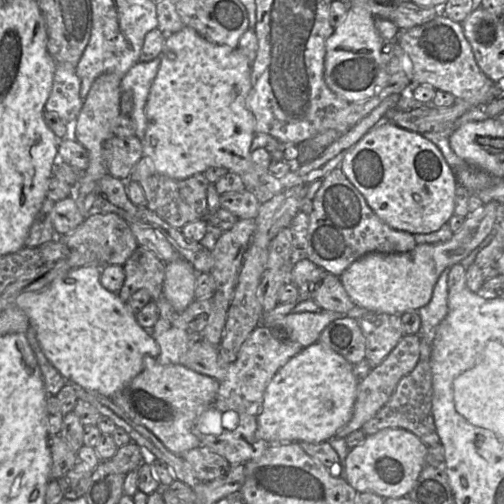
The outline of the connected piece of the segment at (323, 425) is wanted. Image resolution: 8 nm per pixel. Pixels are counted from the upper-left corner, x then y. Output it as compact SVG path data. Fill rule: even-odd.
M317 341L303 348L268 384L262 413L257 419L257 438L276 445L329 441L350 421L358 383L353 365L327 345Z

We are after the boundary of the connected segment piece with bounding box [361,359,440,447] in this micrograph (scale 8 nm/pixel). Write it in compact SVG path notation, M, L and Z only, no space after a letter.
M419 360L415 368L401 378L388 402L366 422L361 430L372 435L384 428L403 428L411 431L428 447L440 443L432 414L432 370L430 360Z

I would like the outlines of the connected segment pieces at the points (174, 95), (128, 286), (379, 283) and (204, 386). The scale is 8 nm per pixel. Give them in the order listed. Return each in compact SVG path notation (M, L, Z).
M184 27L173 34L166 34L158 72L152 82L144 107L146 130L142 140L143 156L151 159L159 174L183 180L196 174L203 174L213 166L224 167L239 175L245 189L254 194L261 203L264 203L286 189L323 179L330 171L340 166L347 152L366 133L378 123L387 120L386 113L396 107L401 96L401 93L388 96L371 113L327 147L316 159L304 164L294 162L293 168L287 174L275 176L268 169L265 170L255 165L251 160L250 145L256 134L255 118L247 105L247 96L251 88L251 67L247 57L239 48L215 44L202 37L194 28Z
M138 246L123 268L125 280L118 292L118 296L123 302L127 302L131 295L140 289L146 289L152 300L163 296L165 263L149 249Z
M491 201L482 205L478 210L469 213L464 220L460 230L453 234L451 239L442 243L435 244L416 244L416 246L405 253L380 253L371 252L351 263L339 276L340 281L355 304L365 308L371 313L387 313L401 316L408 311L418 311L427 305L432 297L433 288L446 268L450 268L462 259L467 257L493 230L500 219L500 206L496 201Z
M145 356L143 370L111 399L135 422L150 430L167 449L182 455L201 446L192 428L200 415L213 406L219 386L216 379L182 364L162 365L156 358Z

